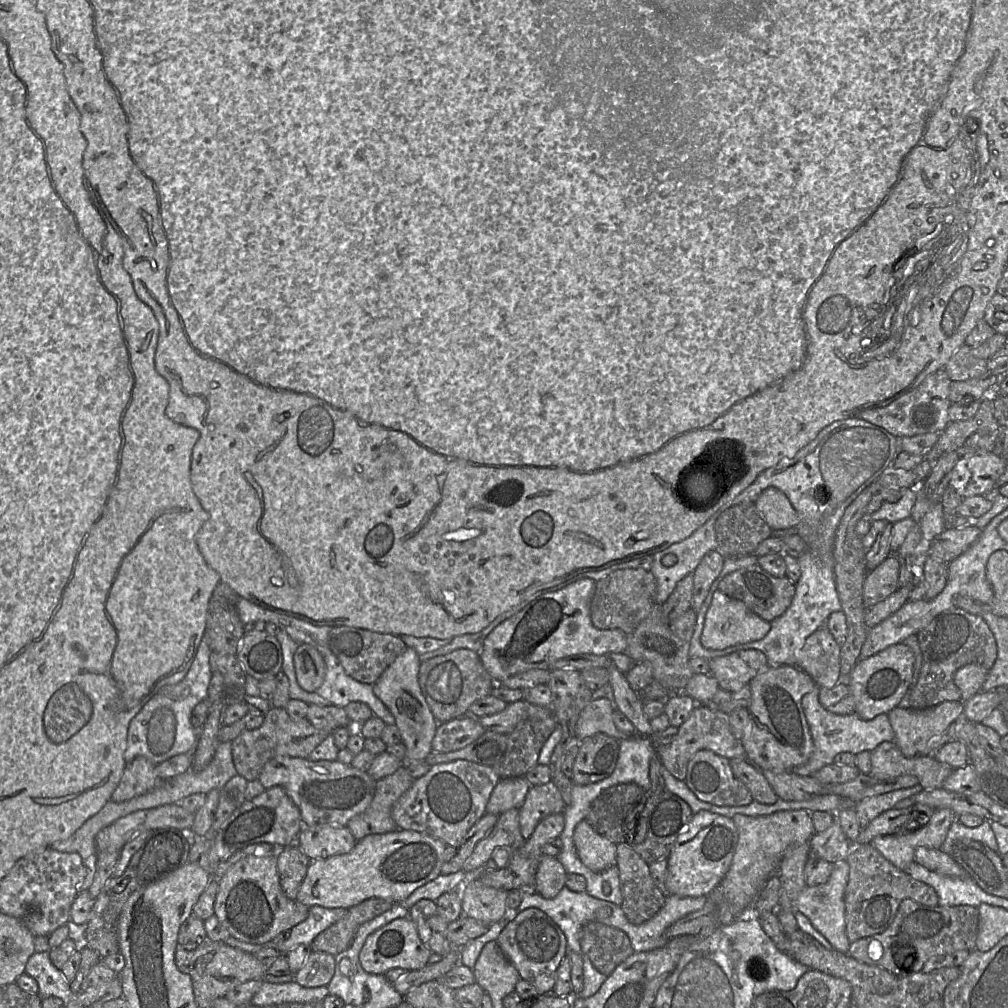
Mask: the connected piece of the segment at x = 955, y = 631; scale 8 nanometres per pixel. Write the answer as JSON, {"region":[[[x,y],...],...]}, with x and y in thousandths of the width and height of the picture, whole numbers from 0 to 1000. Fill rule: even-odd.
{"region":[[[947,601],[931,609],[910,628],[910,632],[916,655],[910,679],[903,688],[902,701],[906,703],[918,703],[938,695],[953,695],[953,687],[946,678],[948,666],[960,659],[970,659],[982,666],[989,653],[988,635],[977,615]]]}

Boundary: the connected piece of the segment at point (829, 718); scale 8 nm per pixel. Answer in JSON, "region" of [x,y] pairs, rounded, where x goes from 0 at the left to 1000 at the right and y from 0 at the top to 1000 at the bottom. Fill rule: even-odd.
{"region":[[[810,682],[796,691],[796,701],[801,713],[808,744],[803,754],[786,765],[794,770],[807,770],[819,759],[827,757],[829,749],[837,746],[851,748],[865,745],[875,736],[887,735],[888,726],[883,718],[881,707],[869,710],[865,714],[857,714],[849,707],[833,709],[819,704],[813,695],[813,683]]]}

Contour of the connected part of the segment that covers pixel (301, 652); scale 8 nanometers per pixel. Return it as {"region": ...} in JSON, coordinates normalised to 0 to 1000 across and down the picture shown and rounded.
{"region":[[[299,638],[291,651],[295,676],[305,687],[313,687],[320,678],[323,669],[321,653],[308,639]]]}

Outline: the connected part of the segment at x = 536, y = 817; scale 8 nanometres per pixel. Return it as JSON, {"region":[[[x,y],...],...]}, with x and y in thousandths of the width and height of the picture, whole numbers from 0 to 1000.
{"region":[[[547,775],[527,780],[515,803],[518,830],[523,833],[537,813],[547,808],[560,807],[561,802],[555,784]]]}

